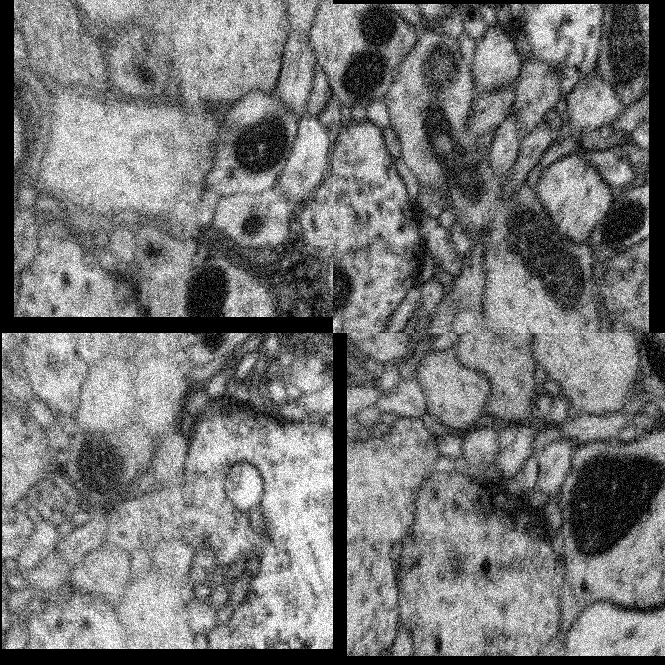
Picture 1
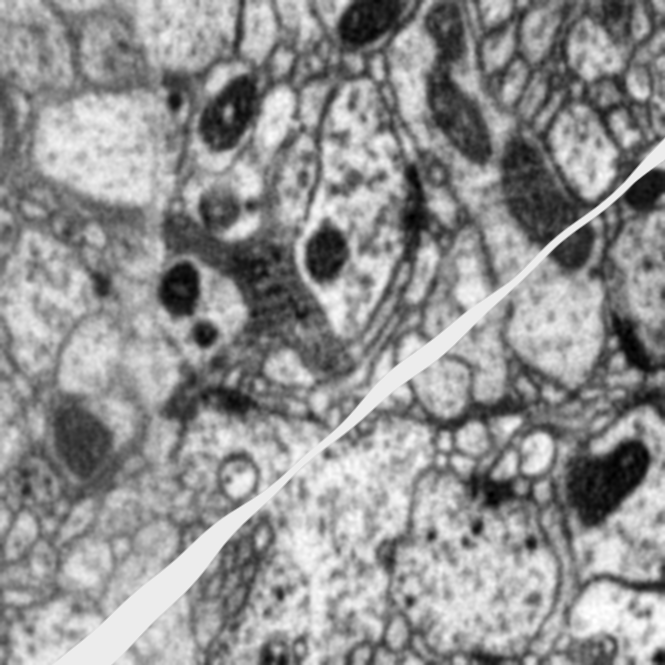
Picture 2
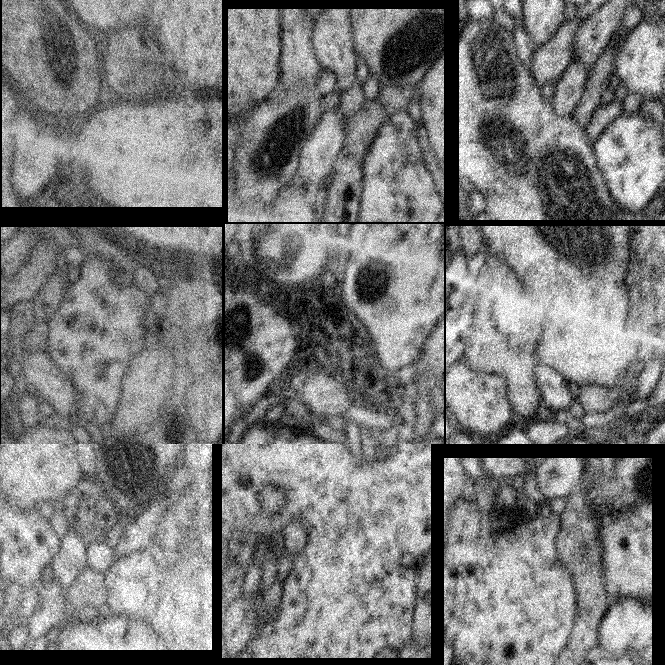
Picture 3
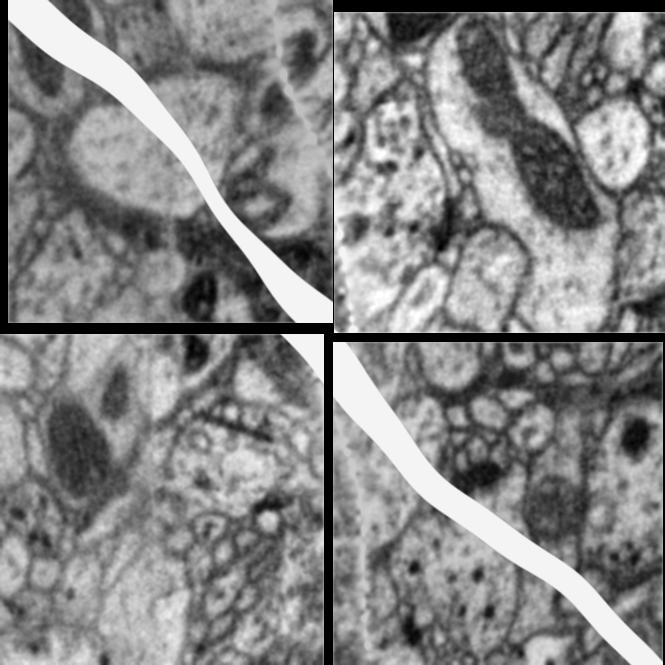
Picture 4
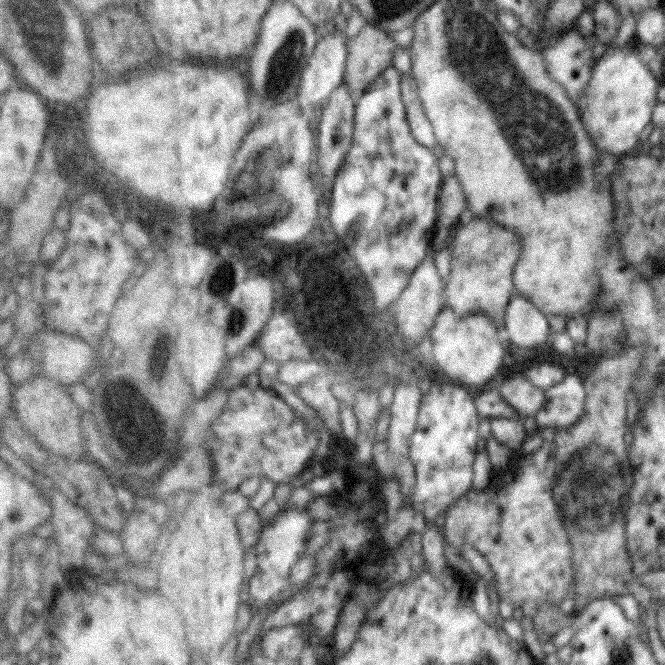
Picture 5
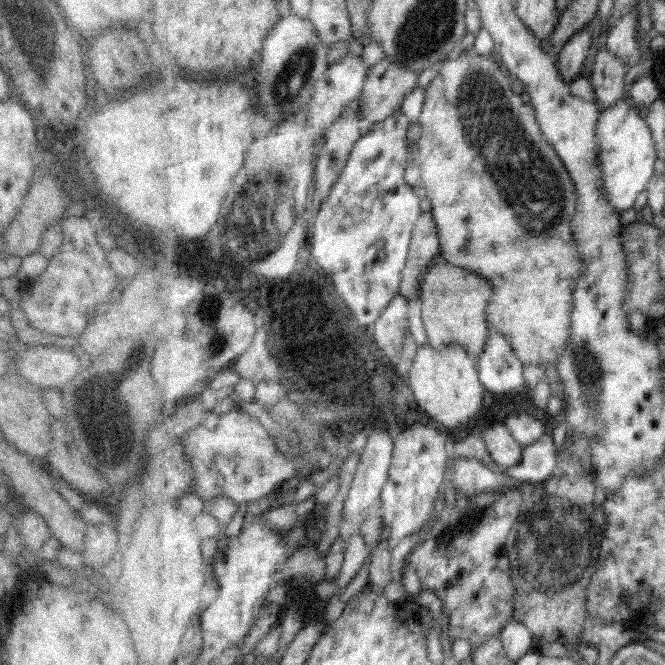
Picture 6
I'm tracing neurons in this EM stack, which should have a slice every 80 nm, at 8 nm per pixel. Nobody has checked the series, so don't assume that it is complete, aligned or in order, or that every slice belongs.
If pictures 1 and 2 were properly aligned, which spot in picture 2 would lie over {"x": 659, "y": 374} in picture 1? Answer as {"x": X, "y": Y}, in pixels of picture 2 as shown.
{"x": 629, "y": 358}

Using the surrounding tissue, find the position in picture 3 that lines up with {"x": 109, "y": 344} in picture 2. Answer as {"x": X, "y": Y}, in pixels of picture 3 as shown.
{"x": 162, "y": 392}

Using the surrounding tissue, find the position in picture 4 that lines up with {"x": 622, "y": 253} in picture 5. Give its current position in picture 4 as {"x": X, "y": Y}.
{"x": 623, "y": 281}

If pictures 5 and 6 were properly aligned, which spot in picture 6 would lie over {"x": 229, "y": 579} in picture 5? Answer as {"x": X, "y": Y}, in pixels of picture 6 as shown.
{"x": 181, "y": 609}

